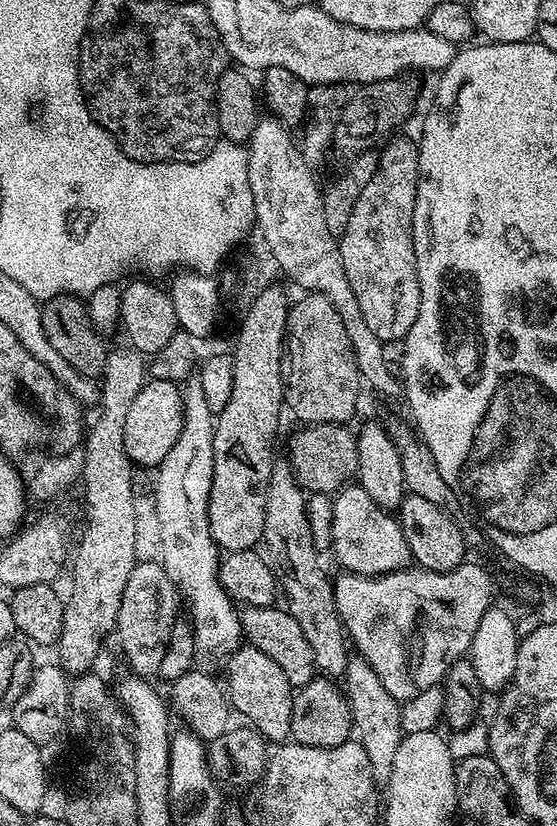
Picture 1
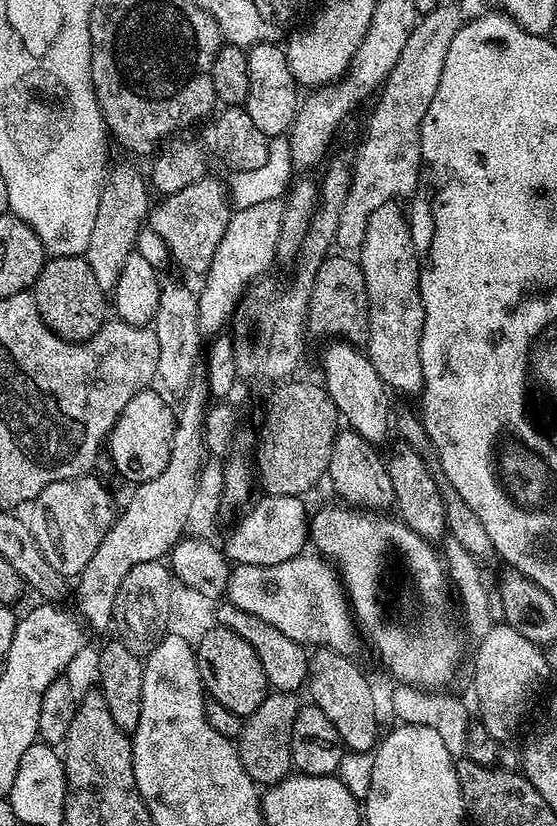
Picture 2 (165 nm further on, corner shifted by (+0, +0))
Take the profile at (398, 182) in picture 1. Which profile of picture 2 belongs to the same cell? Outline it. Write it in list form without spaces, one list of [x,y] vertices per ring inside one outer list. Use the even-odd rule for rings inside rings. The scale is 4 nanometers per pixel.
[[[393,202],[378,206],[366,224],[364,241],[358,249],[362,278],[366,278],[370,338],[366,355],[378,370],[378,378],[393,393],[412,396],[424,387],[420,339],[424,325],[424,307],[420,293],[420,257],[412,241],[409,217]],[[360,255],[360,256],[359,256]]]

